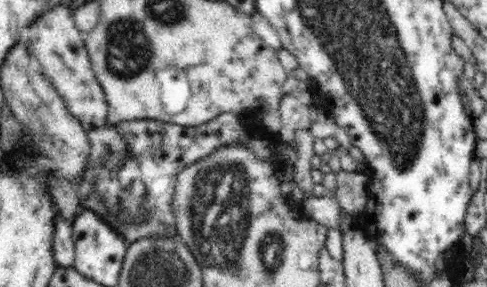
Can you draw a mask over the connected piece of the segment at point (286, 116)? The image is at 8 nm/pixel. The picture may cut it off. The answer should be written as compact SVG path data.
M283 95L278 107L280 116L279 137L285 144L295 141L296 131L309 130L311 127L310 111L305 99L299 95Z

